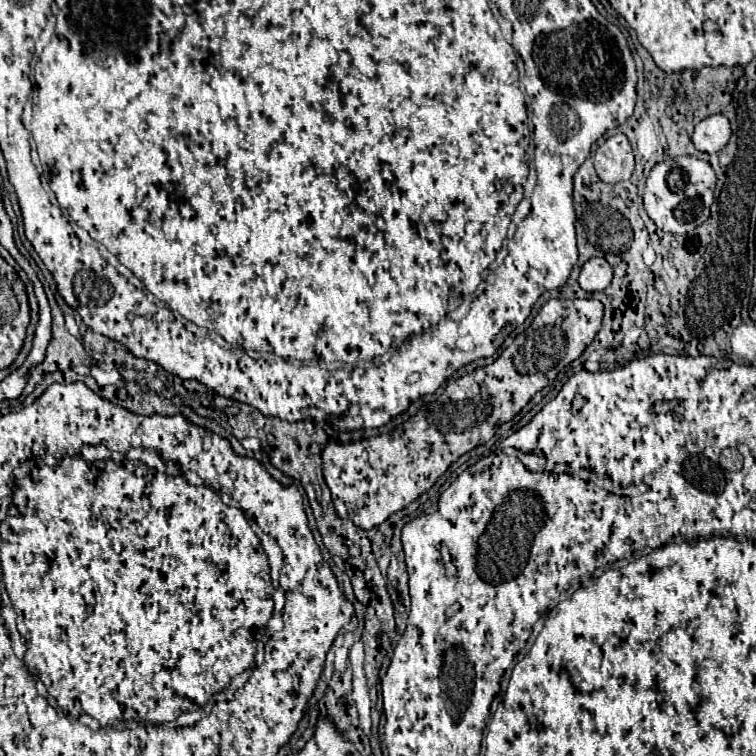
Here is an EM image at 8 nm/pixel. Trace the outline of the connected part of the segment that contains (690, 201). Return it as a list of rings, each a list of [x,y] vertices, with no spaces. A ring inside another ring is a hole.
[[[694,155],[664,159],[656,163],[648,173],[644,189],[644,207],[648,217],[658,225],[658,229],[668,233],[688,233],[710,217],[714,191],[716,175],[708,161],[702,161]]]

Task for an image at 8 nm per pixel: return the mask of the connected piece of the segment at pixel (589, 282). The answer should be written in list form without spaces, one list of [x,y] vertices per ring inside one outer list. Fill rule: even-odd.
[[[592,257],[582,265],[578,283],[584,291],[594,293],[594,291],[604,291],[612,281],[612,267],[606,259],[602,257]]]

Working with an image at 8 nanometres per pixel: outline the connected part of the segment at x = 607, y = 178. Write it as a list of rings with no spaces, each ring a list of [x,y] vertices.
[[[624,133],[608,137],[594,155],[594,169],[604,183],[620,183],[630,179],[634,171],[634,153]]]

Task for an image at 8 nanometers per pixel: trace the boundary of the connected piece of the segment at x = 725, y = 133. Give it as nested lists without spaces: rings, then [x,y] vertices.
[[[712,115],[702,119],[696,127],[694,127],[694,135],[692,135],[692,143],[696,145],[698,151],[704,153],[718,153],[730,139],[732,131],[730,131],[730,121],[724,115]]]

